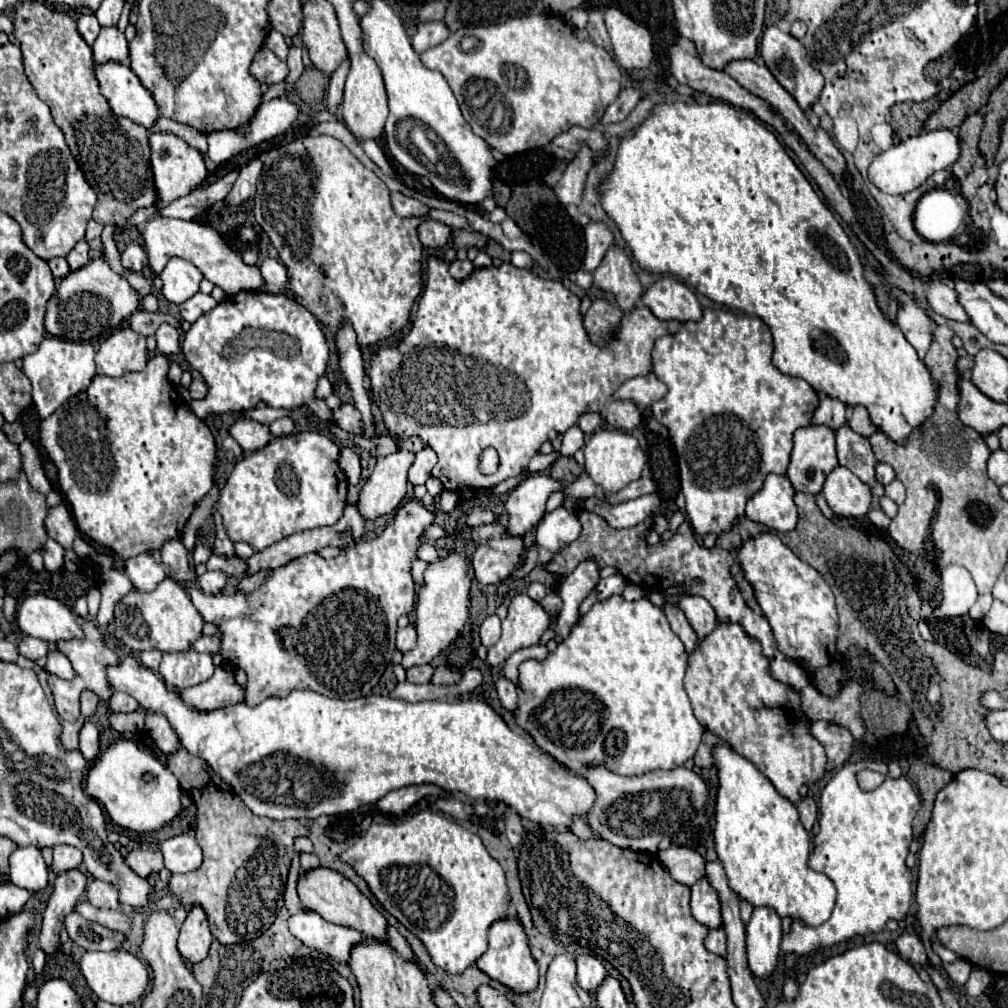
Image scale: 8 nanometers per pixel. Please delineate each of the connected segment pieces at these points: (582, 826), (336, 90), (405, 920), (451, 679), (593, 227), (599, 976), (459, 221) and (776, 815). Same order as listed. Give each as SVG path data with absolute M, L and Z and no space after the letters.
M573 817L573 823L571 823L569 831L575 833L579 839L591 839L591 837L595 837L595 835L591 835L591 831L587 831L587 823L583 823L583 819L579 819L579 817Z
M345 59L345 61L335 69L335 73L331 75L331 85L329 85L329 111L331 111L331 113L335 113L337 107L341 105L343 87L345 87L345 79L347 79L347 73L349 73L349 65L351 65L351 61Z
M419 811L385 825L373 823L355 845L339 855L339 859L355 869L383 909L421 939L431 961L447 973L463 973L471 963L475 963L487 949L487 931L491 923L507 917L505 871L487 853L479 835L439 813Z
M447 665L445 667L439 667L439 669L435 669L435 675L433 675L433 679L431 679L431 683L435 683L435 685L441 685L441 683L457 683L461 679L461 673L457 673L457 671L451 671Z
M589 223L585 227L585 259L583 259L583 269L585 271L595 271L613 245L613 233L607 229L603 223Z
M579 955L577 957L577 983L589 991L595 993L601 983L607 977L607 969L603 967L603 963L597 957L591 955Z
M433 209L431 215L425 215L423 219L437 219L437 221L452 226L453 229L465 229L469 227L469 224L464 217L455 213L449 213L449 211L437 211L437 209Z
M717 743L711 749L711 757L719 775L719 789L715 801L715 851L719 861L725 867L729 887L743 899L747 899L753 907L773 907L779 917L797 917L807 925L821 925L829 919L835 905L835 885L823 873L815 873L809 869L809 833L799 821L799 813L791 801L779 795L773 783L755 771L755 765L735 753L727 743Z

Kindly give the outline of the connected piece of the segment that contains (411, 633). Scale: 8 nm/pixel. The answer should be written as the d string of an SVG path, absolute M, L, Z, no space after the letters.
M407 625L405 629L397 631L397 651L401 651L401 653L411 651L415 647L415 641L417 641L417 633L415 633L413 625Z

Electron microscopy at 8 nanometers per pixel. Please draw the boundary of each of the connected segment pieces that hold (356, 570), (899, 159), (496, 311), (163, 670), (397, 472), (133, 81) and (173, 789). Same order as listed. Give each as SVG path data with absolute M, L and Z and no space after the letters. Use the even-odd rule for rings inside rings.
M409 501L405 505L401 505L395 513L395 521L391 525L385 527L385 531L375 537L375 539L363 539L363 541L357 541L353 545L347 547L347 551L339 553L337 557L333 559L323 559L321 555L317 553L311 553L311 555L305 555L305 557L299 557L299 559L293 559L291 563L283 565L283 567L277 567L273 573L265 575L265 583L261 587L257 587L253 593L243 593L243 591L237 591L235 595L205 595L203 591L199 589L189 589L189 595L191 595L191 601L193 605L197 607L197 611L201 613L201 617L213 625L219 627L221 631L221 657L223 657L223 665L235 665L237 669L243 669L247 673L247 685L245 685L245 703L249 707L255 707L259 705L261 701L265 701L267 697L283 697L287 693L291 693L293 689L311 689L315 693L321 693L321 695L327 695L327 697L335 697L335 699L357 699L357 697L365 697L365 695L371 695L371 689L379 683L381 675L385 673L387 665L391 663L391 657L395 653L395 631L397 631L397 619L401 615L407 615L413 611L415 607L415 583L413 583L413 577L411 577L411 565L413 561L417 561L417 549L421 545L421 537L425 533L425 529L433 523L433 513L427 511L419 501ZM315 609L315 627L311 627L307 623L309 615L313 613Z
M937 129L937 131L923 131L921 135L909 137L891 149L883 151L873 159L869 165L869 181L879 187L883 193L909 193L923 185L929 175L935 171L951 167L959 157L959 137L951 129Z
M429 255L427 259L427 271L425 271L425 283L423 283L423 293L421 299L417 303L417 315L413 319L413 325L409 329L409 333L403 337L403 341L395 347L379 347L369 363L369 381L371 381L371 399L377 403L377 407L381 409L385 427L389 425L391 435L395 435L397 439L405 441L413 435L421 437L439 457L437 465L433 467L433 477L437 477L445 489L449 491L459 491L465 487L475 487L475 489L489 489L493 485L503 483L509 477L519 477L521 473L527 471L531 457L539 451L539 447L545 441L553 441L559 433L565 433L569 427L577 425L579 417L587 411L603 411L609 403L609 397L615 393L615 389L619 385L623 385L627 379L631 377L639 377L639 375L647 375L653 369L651 363L651 351L653 351L653 343L669 333L675 333L679 329L677 321L661 321L657 319L649 307L639 305L637 309L633 309L631 313L623 315L623 321L619 325L619 331L615 333L615 337L607 339L605 345L593 345L589 341L587 331L583 329L583 317L579 313L581 307L581 299L571 293L561 281L551 281L551 279L543 279L539 275L533 273L533 269L517 269L511 263L503 263L501 267L483 267L483 269L473 269L473 273L467 279L453 279L447 263L435 255ZM485 447L495 447L499 453L499 469L493 475L481 475L477 469L477 459L479 453Z
M193 649L179 651L179 653L165 653L159 673L163 675L165 683L177 689L199 685L211 679L215 665L209 653L197 653Z
M397 451L383 459L377 457L377 465L365 481L357 501L363 519L375 521L399 507L407 493L407 471L413 457L415 455L407 451Z
M105 63L103 67L95 65L95 75L117 117L131 119L145 129L155 125L159 119L159 107L153 99L153 93L141 85L131 67L123 63Z
M117 739L99 753L87 773L85 793L105 807L113 823L137 833L155 831L181 811L181 787L175 775L129 739Z

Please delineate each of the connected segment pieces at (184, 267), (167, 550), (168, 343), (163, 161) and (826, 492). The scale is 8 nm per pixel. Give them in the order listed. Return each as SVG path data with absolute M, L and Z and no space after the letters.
M173 257L165 265L159 277L163 281L161 293L171 303L187 301L191 295L199 291L199 283L203 279L201 271L193 263L187 263L185 259L179 259L179 257Z
M171 539L161 547L161 557L163 565L169 567L171 577L177 581L187 581L187 573L195 573L189 569L187 561L187 549L183 547L181 539Z
M161 323L157 333L155 333L155 339L157 339L157 349L163 353L163 355L173 355L181 349L179 345L179 333L173 325L169 323Z
M151 133L149 143L151 143L151 165L153 165L159 205L167 205L179 197L189 195L207 177L207 167L201 153L195 147L187 145L183 139L179 139L177 135Z
M847 467L833 469L823 485L823 497L835 515L863 517L873 501L871 489Z

